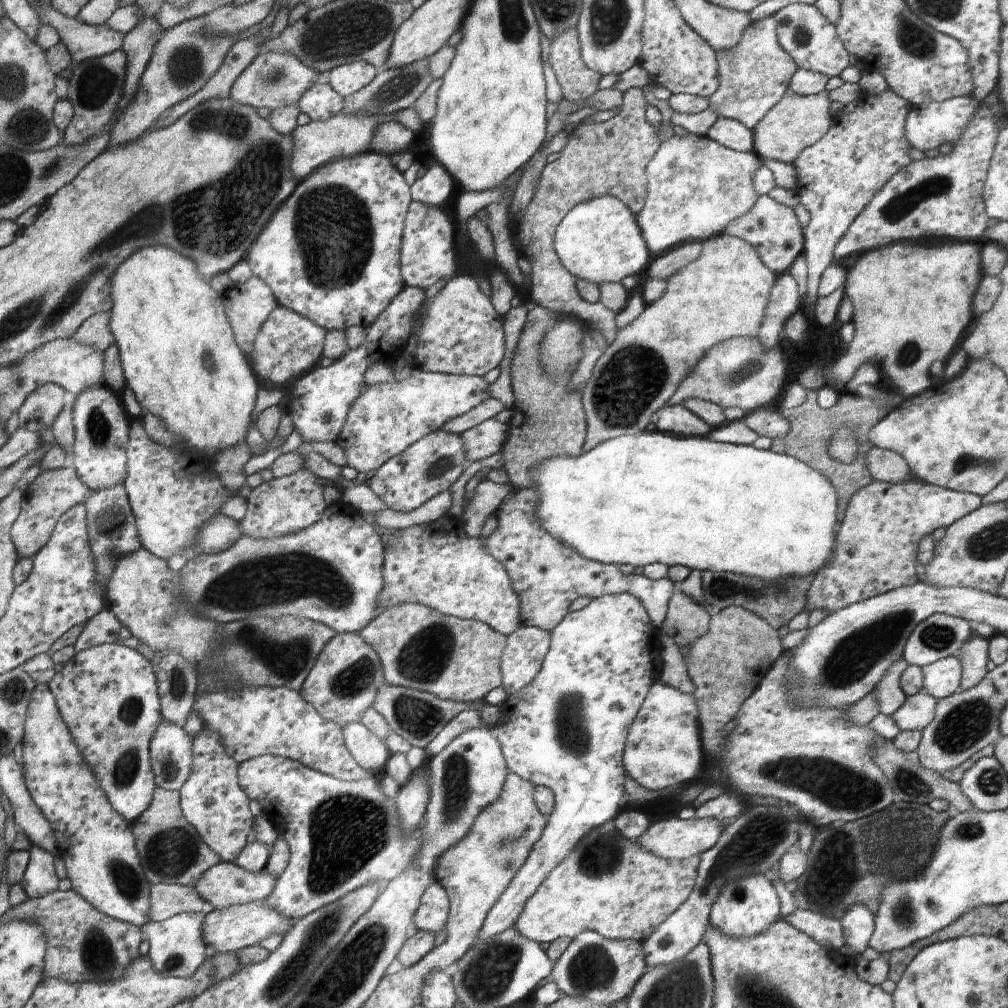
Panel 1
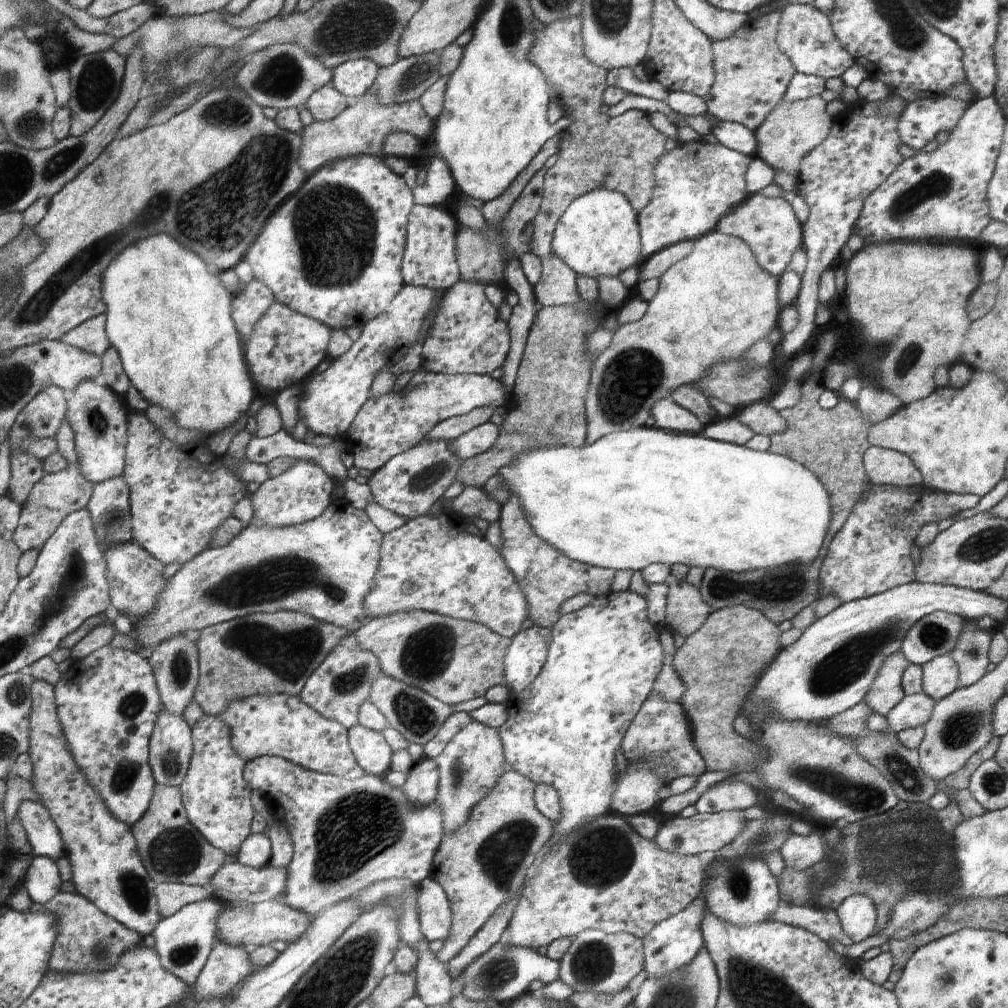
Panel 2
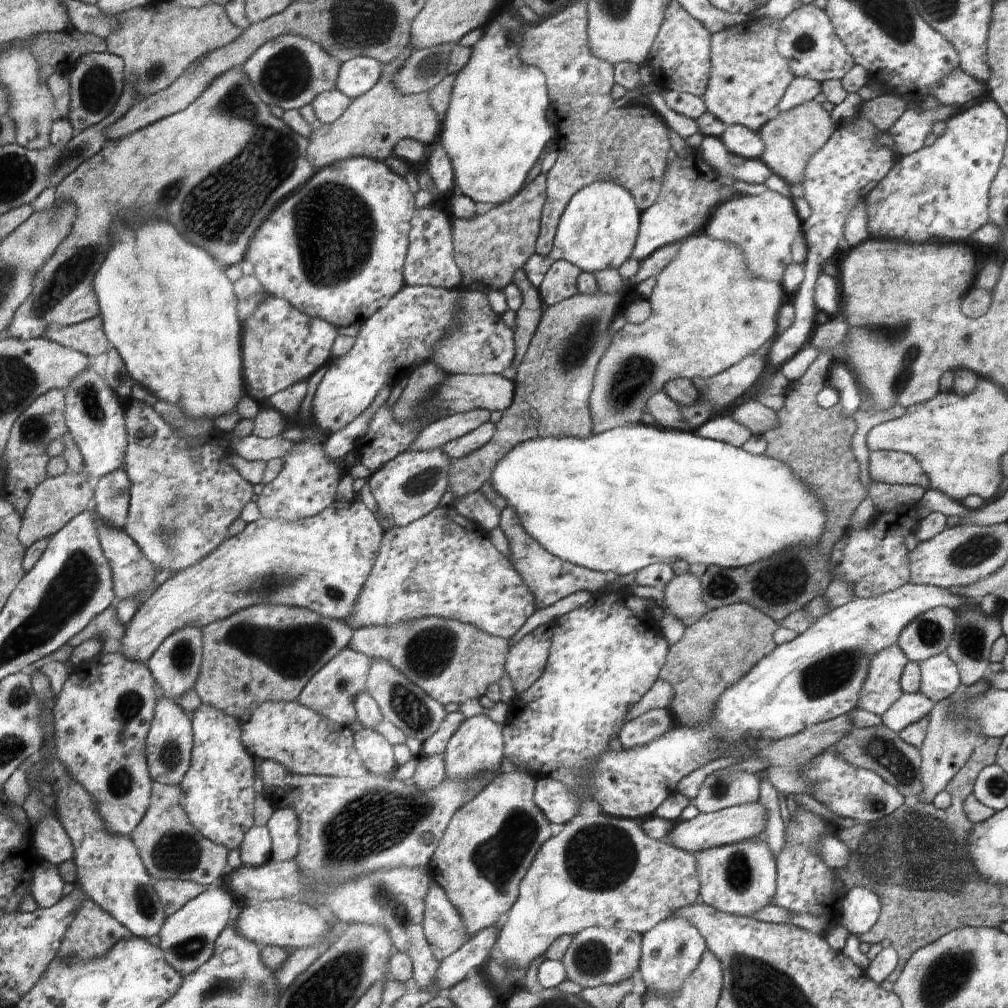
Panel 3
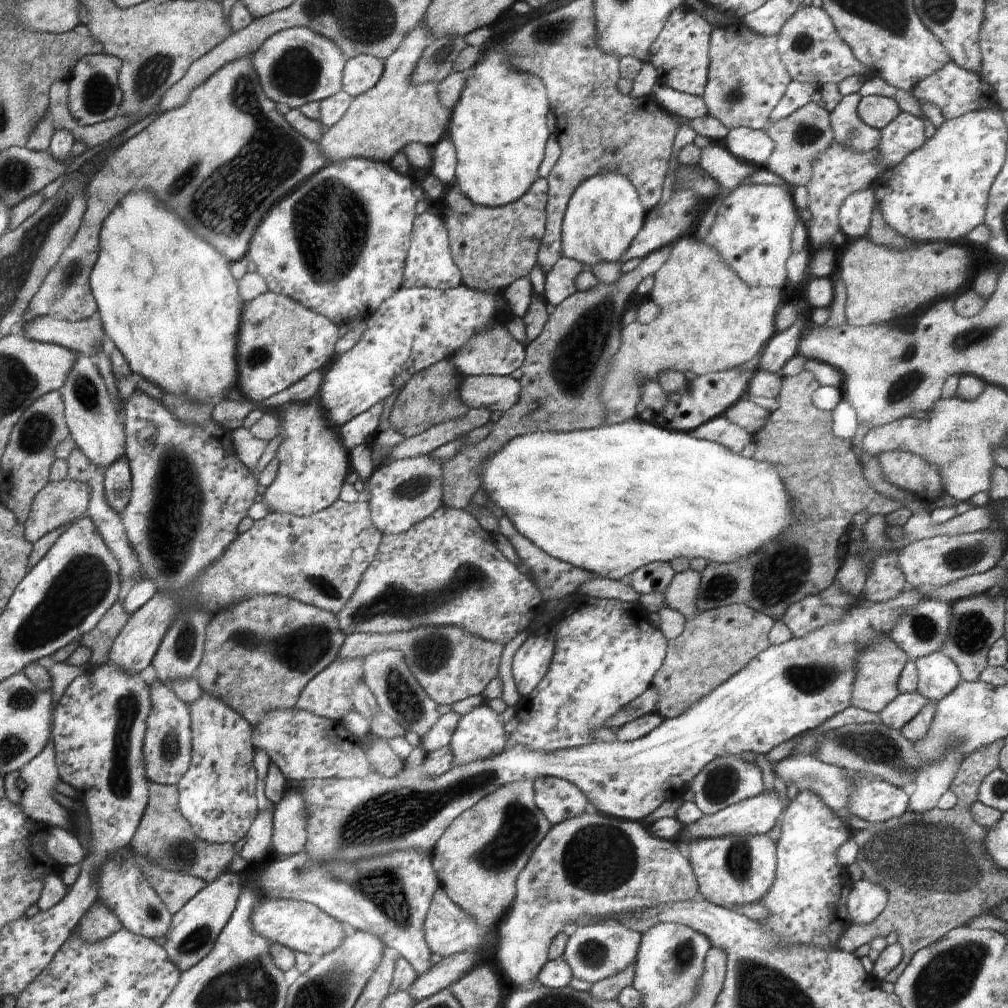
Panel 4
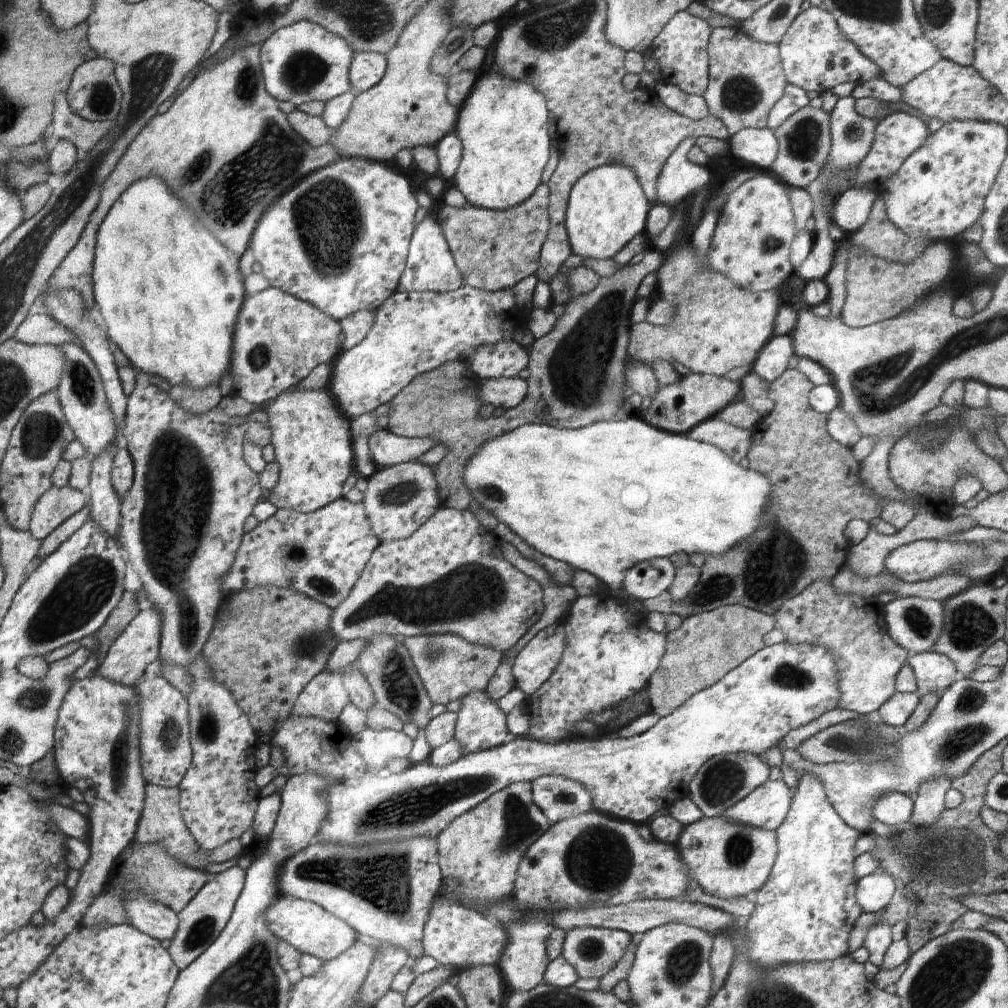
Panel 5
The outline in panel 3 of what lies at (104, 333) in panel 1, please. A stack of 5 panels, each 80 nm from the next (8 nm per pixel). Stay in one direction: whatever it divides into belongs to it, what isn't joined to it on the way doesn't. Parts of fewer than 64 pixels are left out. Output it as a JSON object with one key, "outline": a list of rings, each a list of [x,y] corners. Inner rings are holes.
{"outline":[[[100,315],[83,323],[69,326],[50,324],[49,328],[46,328],[44,338],[97,359],[104,358],[110,344],[104,334]]]}

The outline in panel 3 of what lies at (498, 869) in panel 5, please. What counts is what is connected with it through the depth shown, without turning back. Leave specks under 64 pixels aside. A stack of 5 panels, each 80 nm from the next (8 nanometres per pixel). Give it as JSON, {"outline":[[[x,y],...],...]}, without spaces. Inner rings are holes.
{"outline":[[[513,770],[498,776],[490,786],[486,786],[486,790],[482,790],[480,795],[470,800],[450,820],[440,846],[434,852],[427,873],[433,883],[445,890],[449,900],[461,912],[466,932],[470,937],[477,935],[484,928],[492,928],[503,923],[510,908],[517,903],[521,881],[532,867],[537,853],[550,836],[558,835],[562,830],[562,826],[550,822],[536,804],[536,782],[536,776],[526,771]]]}

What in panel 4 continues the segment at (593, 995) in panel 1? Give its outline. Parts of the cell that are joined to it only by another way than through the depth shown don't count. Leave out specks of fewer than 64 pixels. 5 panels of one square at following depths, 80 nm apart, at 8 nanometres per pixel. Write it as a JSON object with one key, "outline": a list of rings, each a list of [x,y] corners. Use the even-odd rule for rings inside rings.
{"outline":[[[610,919],[603,923],[591,923],[569,931],[562,958],[570,966],[576,979],[595,984],[622,972],[628,964],[635,962],[640,945],[641,933],[639,930],[622,926]]]}

